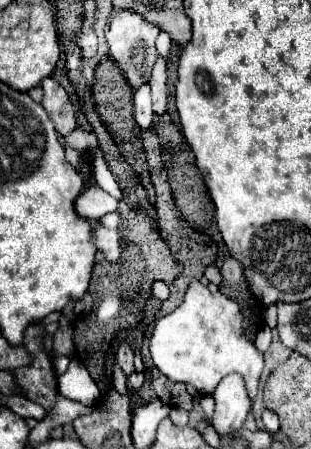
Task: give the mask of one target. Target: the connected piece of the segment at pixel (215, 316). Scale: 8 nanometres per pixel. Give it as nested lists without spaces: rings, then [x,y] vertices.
[[[197,279],[191,281],[183,303],[157,321],[151,335],[151,359],[171,381],[191,383],[201,395],[211,395],[225,375],[239,373],[251,397],[255,397],[263,371],[263,353],[245,337],[243,315],[237,301],[219,291],[209,293]]]

